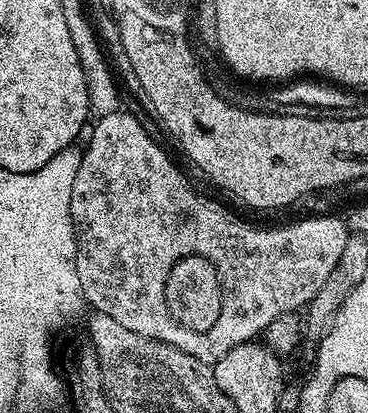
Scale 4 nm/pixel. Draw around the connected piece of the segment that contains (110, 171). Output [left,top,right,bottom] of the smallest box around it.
[71,110,349,365]

